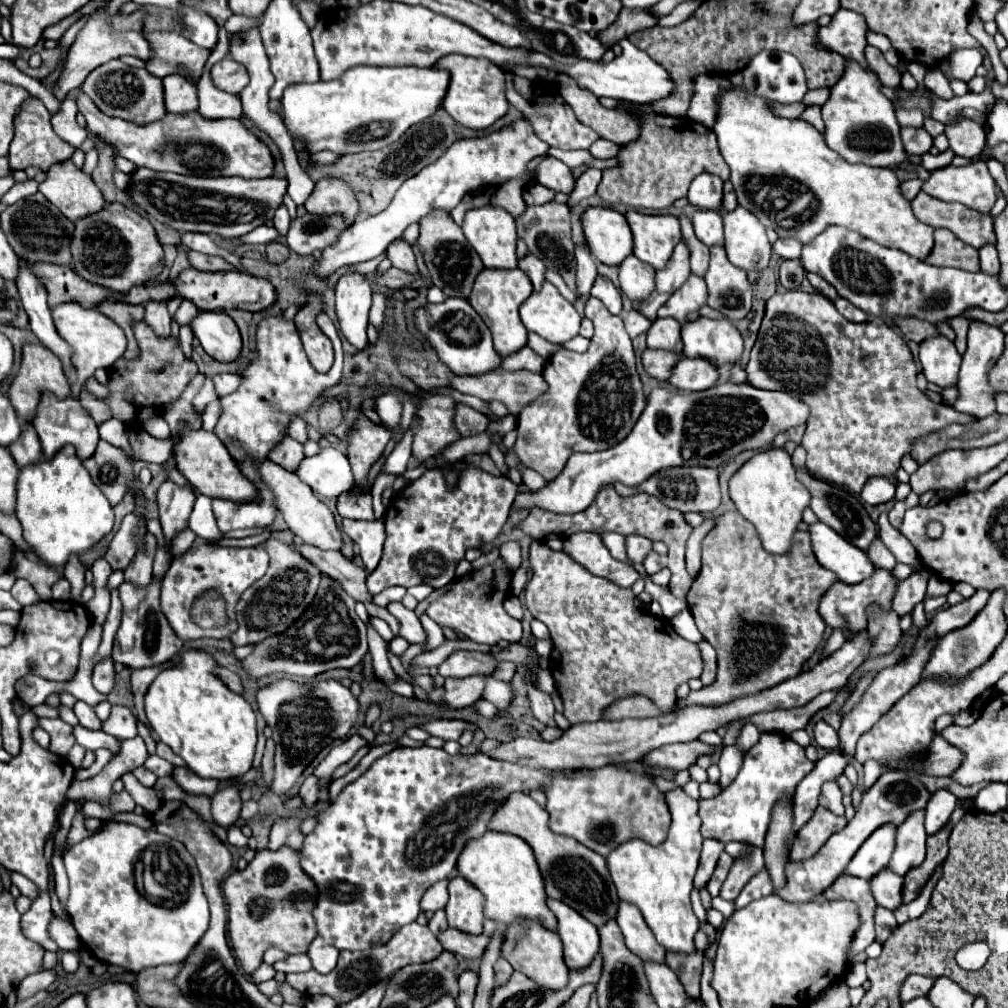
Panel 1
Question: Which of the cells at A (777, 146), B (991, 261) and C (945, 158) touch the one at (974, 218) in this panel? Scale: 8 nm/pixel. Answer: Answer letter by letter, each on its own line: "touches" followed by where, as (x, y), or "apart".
A: touches (919, 219)
B: touches (986, 243)
C: apart

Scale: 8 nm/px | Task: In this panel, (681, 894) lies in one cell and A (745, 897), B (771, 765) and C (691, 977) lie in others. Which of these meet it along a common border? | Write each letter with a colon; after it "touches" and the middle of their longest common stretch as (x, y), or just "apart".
A: apart
B: touches (700, 820)
C: touches (680, 951)

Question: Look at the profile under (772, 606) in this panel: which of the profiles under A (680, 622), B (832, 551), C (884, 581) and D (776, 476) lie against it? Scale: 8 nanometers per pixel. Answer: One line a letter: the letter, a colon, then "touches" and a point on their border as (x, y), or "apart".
A: touches (694, 621)
B: touches (817, 558)
C: touches (818, 602)
D: touches (758, 535)

